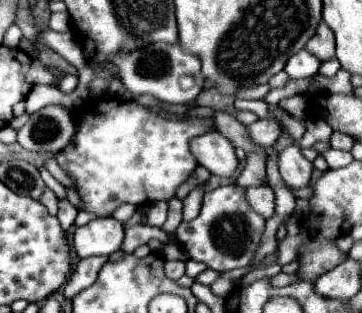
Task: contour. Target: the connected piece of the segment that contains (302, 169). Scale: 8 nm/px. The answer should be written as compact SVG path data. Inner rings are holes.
M289 145L279 153L279 171L291 189L301 189L311 181L313 163L301 155L297 145Z

